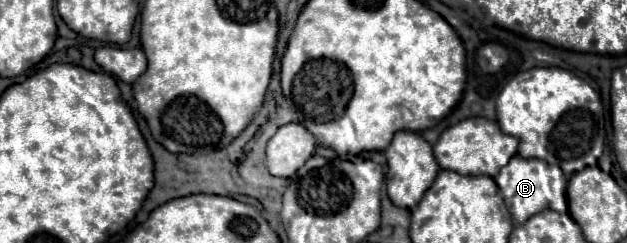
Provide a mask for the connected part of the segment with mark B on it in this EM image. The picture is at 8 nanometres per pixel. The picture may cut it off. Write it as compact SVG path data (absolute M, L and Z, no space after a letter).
M513 156L509 164L504 166L495 177L499 192L505 196L505 202L509 206L511 218L517 224L527 222L531 216L543 212L543 210L555 210L555 212L567 212L567 176L559 166L551 166L544 160L525 160L519 156Z

